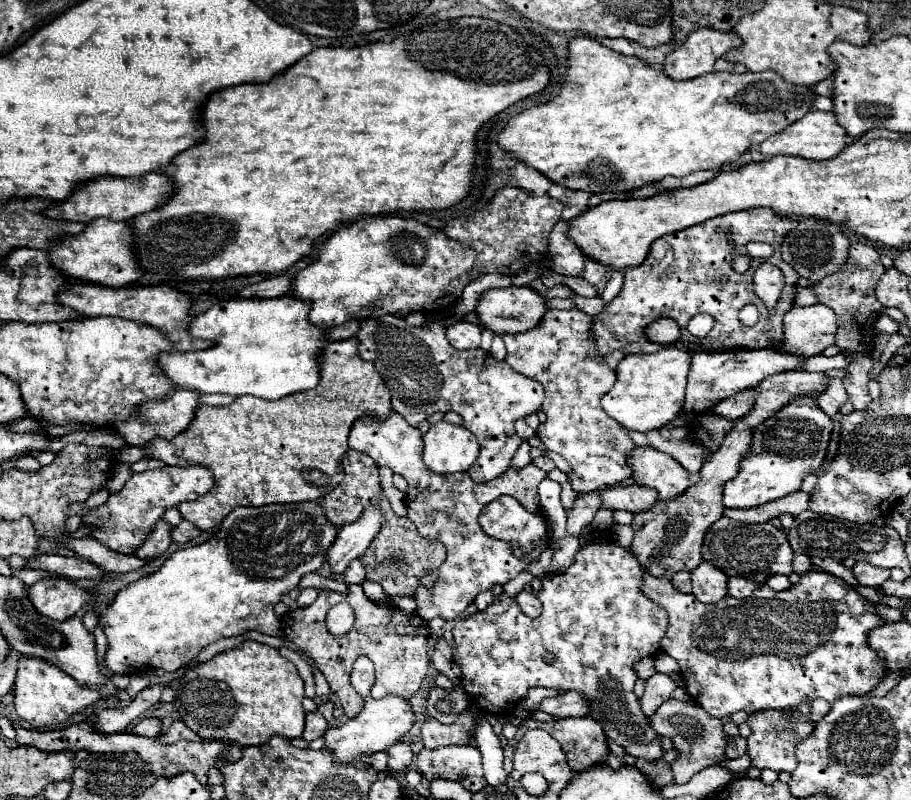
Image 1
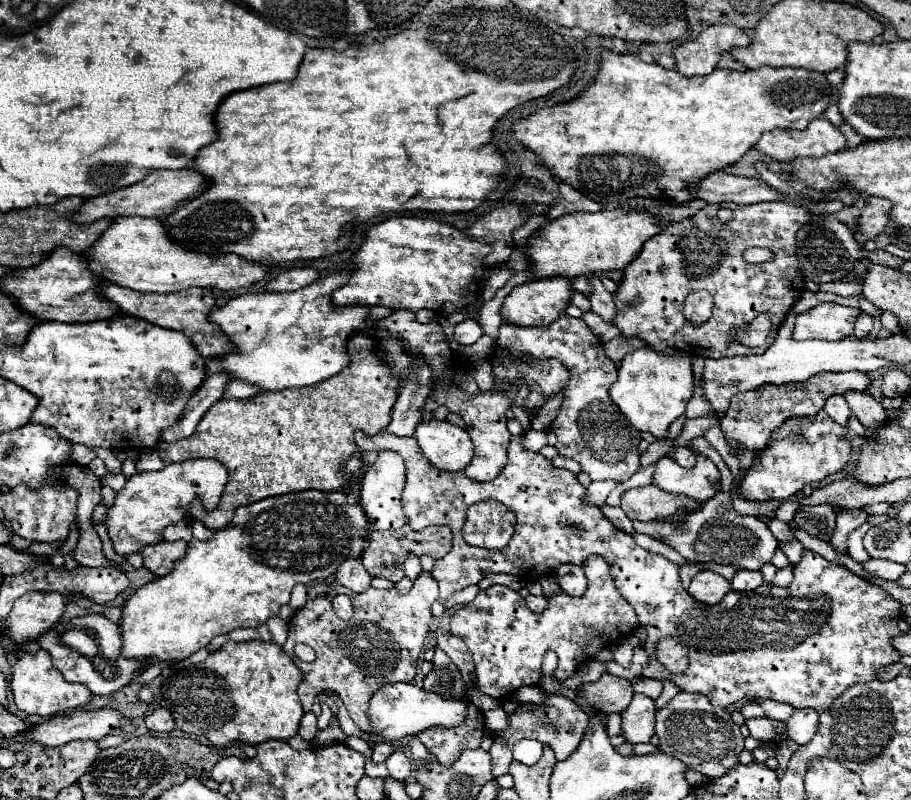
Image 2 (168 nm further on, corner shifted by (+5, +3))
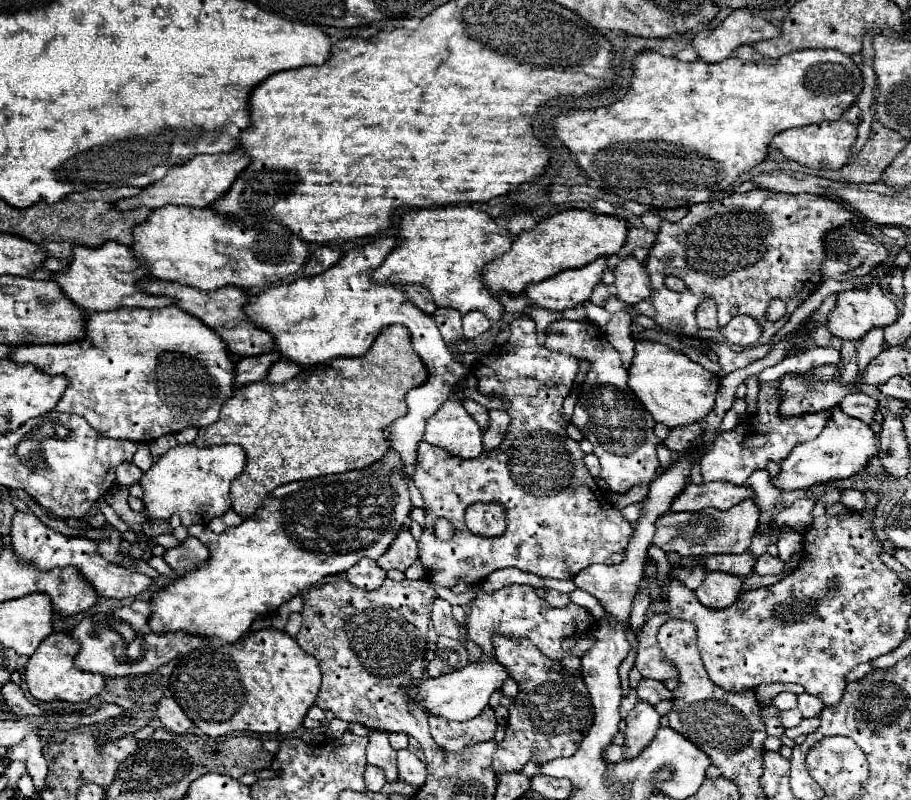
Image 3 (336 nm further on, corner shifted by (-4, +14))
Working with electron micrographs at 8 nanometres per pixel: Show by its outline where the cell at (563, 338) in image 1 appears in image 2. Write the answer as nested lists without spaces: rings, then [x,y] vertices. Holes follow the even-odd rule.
[[[562,313],[558,317],[558,321],[554,321],[552,325],[546,327],[524,327],[524,325],[510,325],[504,323],[500,327],[500,337],[496,341],[498,345],[506,345],[510,349],[514,349],[516,353],[528,351],[532,357],[536,359],[558,359],[562,361],[568,371],[570,371],[570,381],[568,387],[564,391],[564,403],[562,409],[558,411],[558,417],[552,423],[552,431],[558,437],[556,449],[560,451],[560,455],[576,459],[582,465],[582,471],[590,475],[590,479],[612,479],[612,481],[626,481],[628,477],[632,477],[638,467],[640,467],[640,451],[638,451],[638,443],[640,443],[640,431],[634,429],[626,417],[620,413],[620,409],[614,405],[614,401],[610,401],[608,389],[610,385],[616,381],[616,365],[608,359],[608,355],[602,349],[602,341],[588,329],[588,325],[582,319],[574,319],[568,317],[566,313]]]

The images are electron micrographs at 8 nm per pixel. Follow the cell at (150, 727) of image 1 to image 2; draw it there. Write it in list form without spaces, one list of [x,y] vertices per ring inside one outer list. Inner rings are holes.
[[[160,707],[152,715],[146,717],[146,727],[154,733],[170,733],[174,729],[174,719],[168,709]]]

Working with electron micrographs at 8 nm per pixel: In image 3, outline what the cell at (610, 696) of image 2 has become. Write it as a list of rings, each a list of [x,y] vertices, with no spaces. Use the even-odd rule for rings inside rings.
[[[641,678],[635,690],[637,690],[637,698],[647,700],[647,702],[651,702],[653,706],[655,706],[657,702],[665,700],[665,698],[667,698],[667,700],[673,698],[673,692],[669,692],[669,690],[663,686],[663,682],[659,682],[659,680]]]

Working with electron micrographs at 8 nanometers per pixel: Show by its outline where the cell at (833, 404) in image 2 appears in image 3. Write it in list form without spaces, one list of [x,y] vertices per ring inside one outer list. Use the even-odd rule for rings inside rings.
[[[855,392],[855,394],[849,394],[847,398],[843,398],[843,402],[839,404],[839,408],[847,416],[853,416],[853,418],[863,420],[865,424],[871,424],[873,422],[873,414],[877,410],[877,400],[865,396],[861,392]]]

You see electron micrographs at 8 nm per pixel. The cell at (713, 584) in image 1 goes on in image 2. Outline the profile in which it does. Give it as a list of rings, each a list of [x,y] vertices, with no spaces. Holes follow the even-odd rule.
[[[700,571],[688,587],[690,597],[706,605],[716,605],[728,591],[732,591],[730,581],[714,571]]]

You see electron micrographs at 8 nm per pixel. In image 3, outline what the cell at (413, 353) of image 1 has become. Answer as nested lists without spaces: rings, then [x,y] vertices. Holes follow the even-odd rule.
[[[501,410],[489,412],[489,426],[483,430],[483,454],[489,454],[501,444],[503,436],[507,434],[509,422],[511,418],[507,412],[501,412]]]

